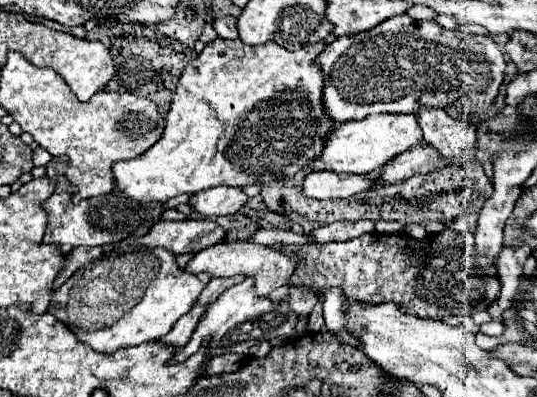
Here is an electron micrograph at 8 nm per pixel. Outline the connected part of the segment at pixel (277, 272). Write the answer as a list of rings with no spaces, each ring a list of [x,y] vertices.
[[[234,241],[234,243],[218,243],[212,247],[202,249],[192,257],[192,261],[186,265],[188,273],[208,273],[210,277],[230,277],[230,275],[244,275],[254,279],[254,291],[258,297],[266,297],[280,285],[286,285],[286,279],[290,279],[294,271],[294,257],[282,255],[274,251],[272,247],[254,245],[248,241]]]

